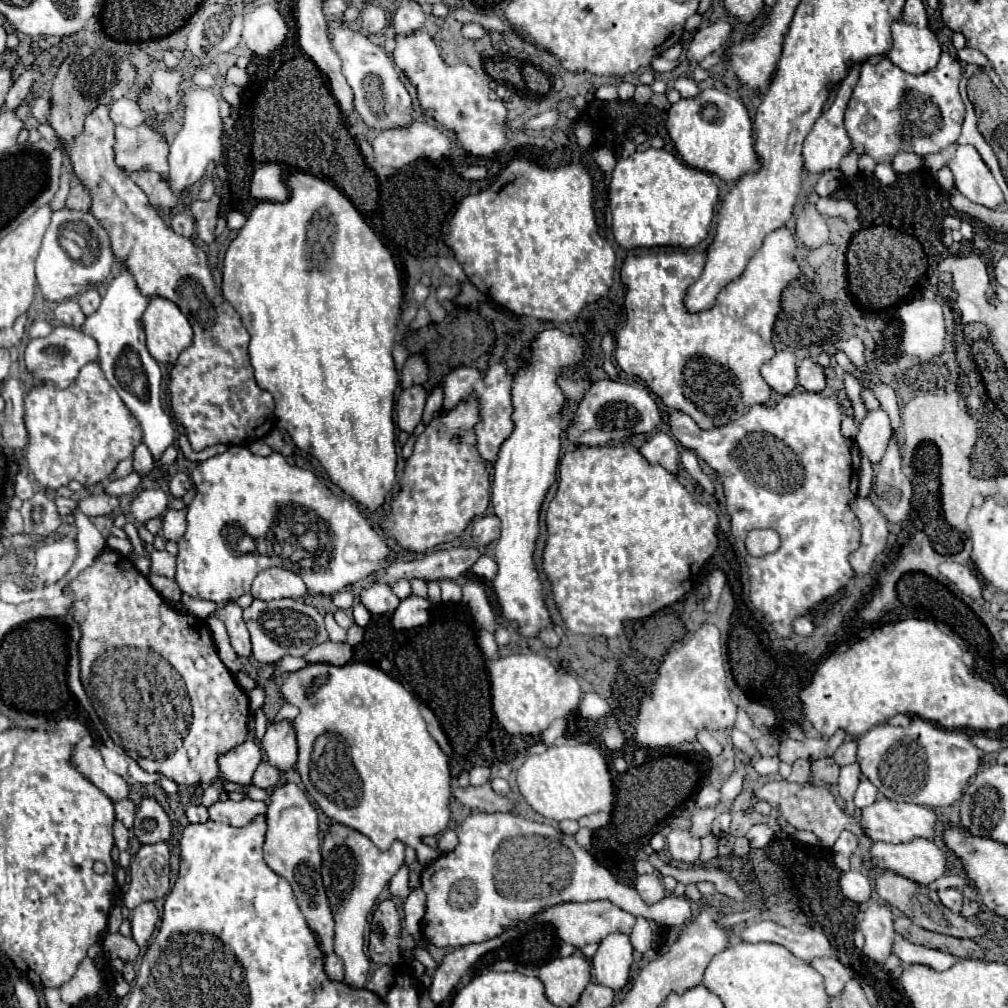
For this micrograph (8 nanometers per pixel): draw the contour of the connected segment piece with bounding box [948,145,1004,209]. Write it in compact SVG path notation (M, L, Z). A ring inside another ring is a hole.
M958 145L954 159L948 163L954 173L956 189L968 197L972 203L980 203L988 209L998 209L1004 203L1002 191L984 165L980 155L970 145Z

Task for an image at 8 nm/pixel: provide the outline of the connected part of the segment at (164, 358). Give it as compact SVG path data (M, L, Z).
M154 297L150 299L148 309L142 315L142 323L144 323L144 331L146 331L146 343L148 343L148 351L150 355L158 361L158 363L176 363L178 355L190 347L192 343L192 327L186 319L186 315L178 309L176 303L162 299L162 297Z

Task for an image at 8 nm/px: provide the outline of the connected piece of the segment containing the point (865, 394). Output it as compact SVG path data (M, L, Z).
M862 383L862 403L864 403L866 411L876 411L876 409L880 409L878 397L876 397L876 395L872 393L872 389L870 389L870 387L866 387L864 383Z

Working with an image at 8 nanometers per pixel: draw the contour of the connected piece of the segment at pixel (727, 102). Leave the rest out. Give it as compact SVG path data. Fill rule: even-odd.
M704 89L696 99L680 99L670 107L666 127L686 165L718 175L726 183L736 183L742 175L756 173L762 167L762 159L754 147L752 121L746 107L722 91Z

